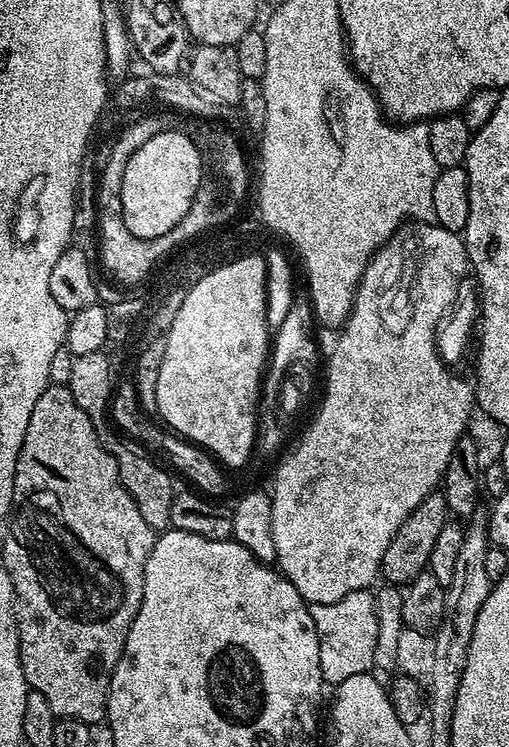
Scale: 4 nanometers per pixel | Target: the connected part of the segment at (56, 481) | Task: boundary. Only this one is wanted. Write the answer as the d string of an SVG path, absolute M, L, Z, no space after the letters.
M49 383L48 389L42 394L42 398L38 398L38 402L34 402L34 414L30 414L30 422L26 426L26 438L20 447L18 454L18 462L16 463L16 473L14 474L14 490L12 491L12 511L8 517L8 526L3 529L4 536L4 556L2 562L6 566L6 570L10 574L10 582L12 583L12 591L14 593L14 604L18 609L18 627L20 629L20 661L22 662L22 674L26 678L29 689L38 694L42 694L42 698L46 698L46 702L50 702L50 710L54 710L57 718L65 720L77 720L89 726L96 726L107 717L108 714L108 687L112 681L114 670L118 666L118 662L122 658L122 650L126 646L126 638L130 634L130 626L134 622L134 618L140 609L142 602L142 594L144 593L144 571L146 570L146 558L150 558L150 550L156 545L157 532L150 526L146 526L146 522L142 518L142 514L138 511L138 506L134 506L134 498L130 498L130 494L126 490L126 486L122 486L120 475L118 474L118 466L116 460L105 448L104 443L100 441L100 434L97 425L86 414L86 410L82 410L82 406L78 406L74 402L74 394L70 394L70 390L63 384Z

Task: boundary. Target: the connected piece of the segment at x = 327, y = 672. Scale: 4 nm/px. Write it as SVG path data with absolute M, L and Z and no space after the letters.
M371 591L351 592L346 594L346 598L338 598L338 602L314 604L311 605L310 611L314 618L314 626L318 630L318 662L322 666L325 685L335 686L346 682L346 678L354 678L354 674L373 671L374 645L378 642L378 614L376 597Z

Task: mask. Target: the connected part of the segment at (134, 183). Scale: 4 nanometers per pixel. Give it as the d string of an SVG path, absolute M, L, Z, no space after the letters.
M153 131L148 141L138 147L126 165L126 174L122 179L122 214L126 222L126 230L134 234L137 240L158 238L178 226L186 218L186 210L190 210L190 202L194 202L194 194L200 188L205 177L205 164L202 148L184 132Z

